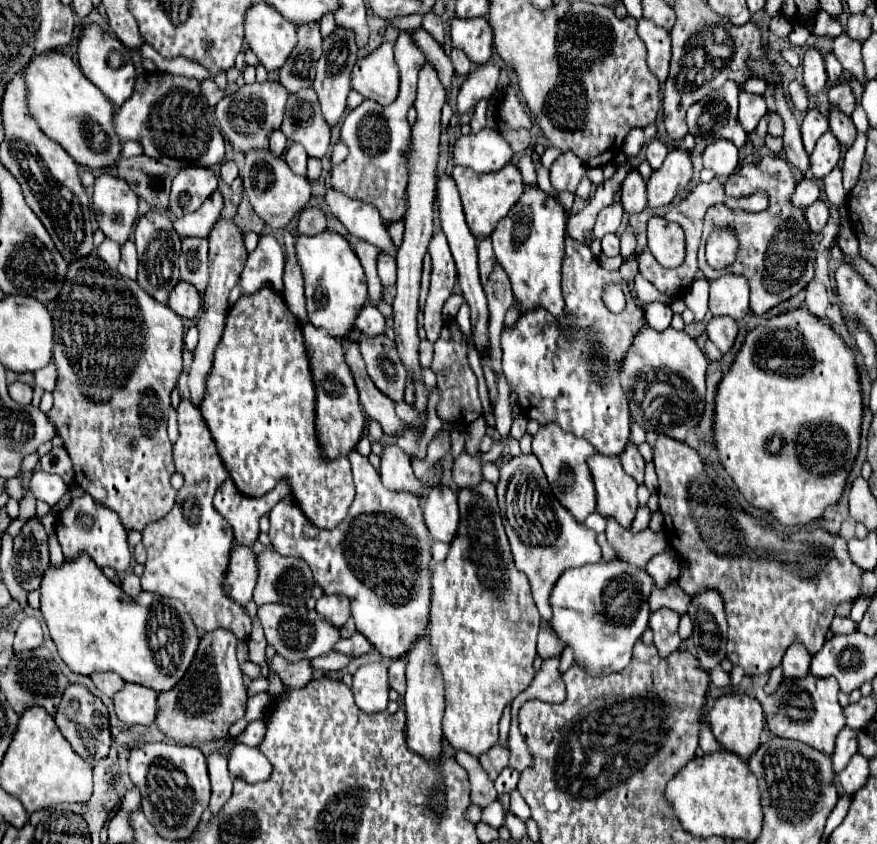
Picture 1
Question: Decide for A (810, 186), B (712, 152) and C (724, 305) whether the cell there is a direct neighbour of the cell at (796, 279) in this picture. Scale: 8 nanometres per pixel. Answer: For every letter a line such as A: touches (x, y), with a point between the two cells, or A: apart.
A: touches (792, 201)
B: touches (733, 172)
C: touches (747, 281)

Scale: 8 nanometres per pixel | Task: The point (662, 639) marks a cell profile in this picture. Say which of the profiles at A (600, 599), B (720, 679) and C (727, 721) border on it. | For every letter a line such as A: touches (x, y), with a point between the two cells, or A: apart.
A: touches (648, 619)
B: apart
C: apart

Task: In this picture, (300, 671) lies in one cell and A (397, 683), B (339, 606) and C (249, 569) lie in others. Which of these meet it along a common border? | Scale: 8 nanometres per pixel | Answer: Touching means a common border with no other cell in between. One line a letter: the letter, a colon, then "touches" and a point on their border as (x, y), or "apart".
A: apart
B: apart
C: apart

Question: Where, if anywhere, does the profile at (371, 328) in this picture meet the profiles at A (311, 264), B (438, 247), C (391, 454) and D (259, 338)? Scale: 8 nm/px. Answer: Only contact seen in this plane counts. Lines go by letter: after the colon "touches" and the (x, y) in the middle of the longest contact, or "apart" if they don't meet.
A: touches (358, 313)
B: apart
C: apart
D: apart

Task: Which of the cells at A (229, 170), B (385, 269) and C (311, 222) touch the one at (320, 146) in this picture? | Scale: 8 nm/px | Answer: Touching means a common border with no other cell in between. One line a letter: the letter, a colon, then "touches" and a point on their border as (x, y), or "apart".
A: apart
B: apart
C: apart

